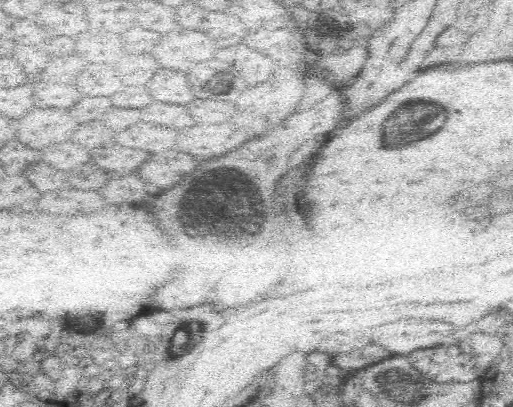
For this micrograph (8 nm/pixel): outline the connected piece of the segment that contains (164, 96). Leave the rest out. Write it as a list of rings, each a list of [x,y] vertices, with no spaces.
[[[158,70],[152,82],[148,84],[152,90],[154,100],[168,102],[168,104],[188,105],[194,100],[193,90],[186,76],[174,70]]]

